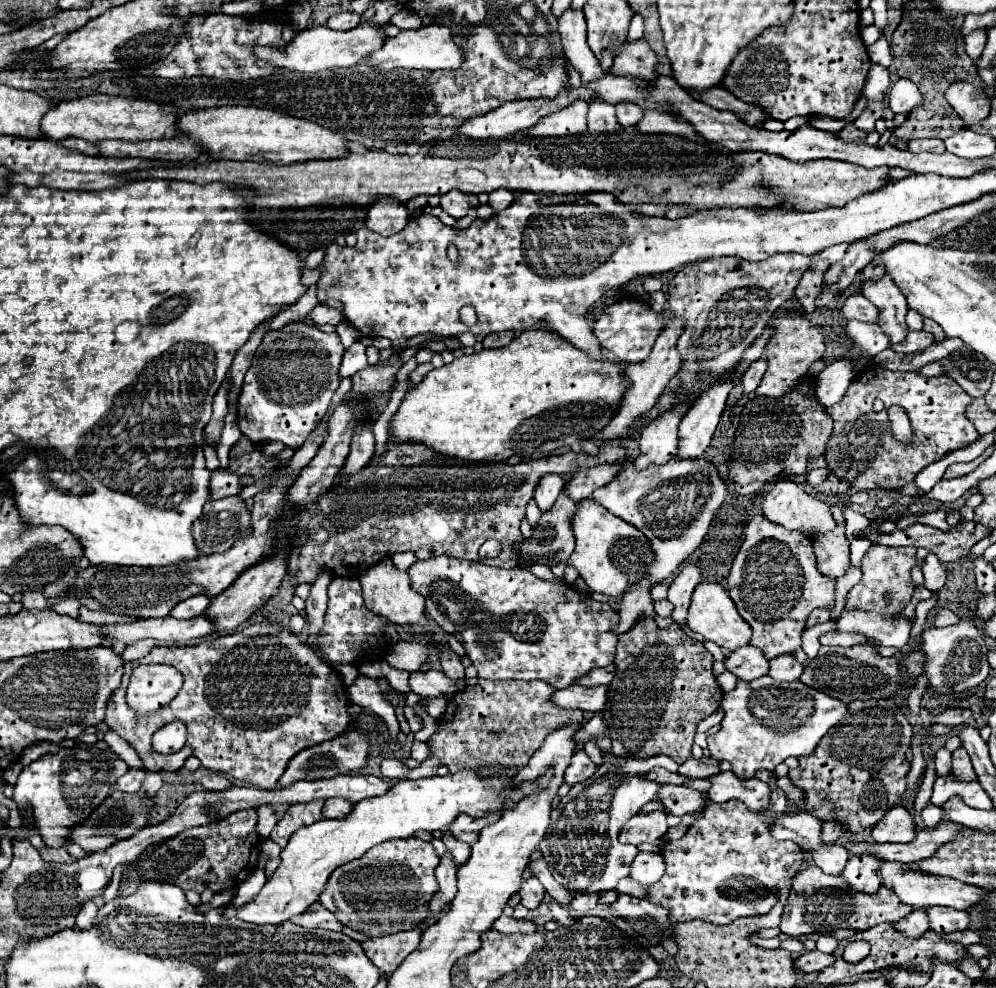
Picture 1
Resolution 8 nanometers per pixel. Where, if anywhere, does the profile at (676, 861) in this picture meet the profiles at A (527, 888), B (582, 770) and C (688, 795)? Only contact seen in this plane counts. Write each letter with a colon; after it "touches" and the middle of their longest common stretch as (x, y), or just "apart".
A: apart
B: apart
C: touches (704, 807)

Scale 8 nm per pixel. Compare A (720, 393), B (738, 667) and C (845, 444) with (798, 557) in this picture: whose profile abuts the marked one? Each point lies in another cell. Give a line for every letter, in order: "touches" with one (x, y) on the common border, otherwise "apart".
A: apart
B: touches (760, 651)
C: apart

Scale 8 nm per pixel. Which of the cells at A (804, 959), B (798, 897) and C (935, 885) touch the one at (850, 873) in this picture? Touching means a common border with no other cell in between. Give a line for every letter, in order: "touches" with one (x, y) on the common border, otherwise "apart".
A: apart
B: touches (857, 891)
C: touches (877, 873)

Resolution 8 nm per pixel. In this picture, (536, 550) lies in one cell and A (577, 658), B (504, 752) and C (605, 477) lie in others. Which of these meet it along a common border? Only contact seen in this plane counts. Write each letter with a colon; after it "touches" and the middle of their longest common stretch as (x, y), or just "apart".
A: touches (523, 567)
B: apart
C: touches (568, 495)

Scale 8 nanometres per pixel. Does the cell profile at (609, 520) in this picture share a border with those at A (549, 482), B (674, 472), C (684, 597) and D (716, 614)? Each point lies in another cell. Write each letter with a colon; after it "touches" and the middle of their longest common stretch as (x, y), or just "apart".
A: apart
B: touches (640, 532)
C: apart
D: apart

